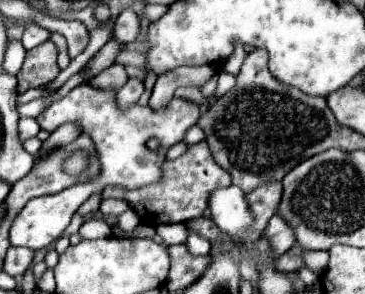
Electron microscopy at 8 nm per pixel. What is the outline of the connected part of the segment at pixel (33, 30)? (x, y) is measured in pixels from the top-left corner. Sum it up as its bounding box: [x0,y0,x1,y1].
[22,23,50,49]

